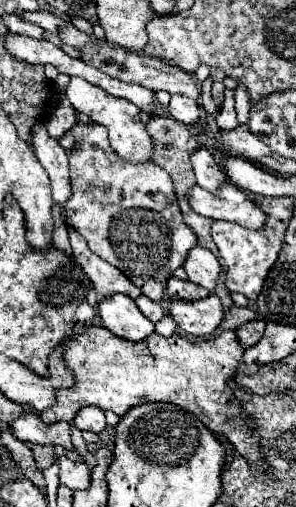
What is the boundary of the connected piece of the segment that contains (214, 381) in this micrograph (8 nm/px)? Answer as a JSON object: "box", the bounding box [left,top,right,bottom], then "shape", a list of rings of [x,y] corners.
{"box":[42,326,264,468],"shape":[[[90,326],[84,332],[76,334],[64,352],[64,362],[72,368],[76,386],[60,388],[56,392],[56,404],[52,408],[48,408],[46,412],[42,412],[42,422],[46,422],[46,424],[54,424],[54,422],[62,422],[62,420],[72,422],[76,412],[84,406],[98,406],[100,410],[112,410],[114,414],[124,416],[130,408],[134,408],[138,404],[170,402],[170,404],[176,404],[176,406],[188,410],[190,414],[194,414],[202,424],[206,424],[208,430],[224,434],[234,444],[234,448],[246,456],[246,460],[254,468],[264,468],[262,458],[260,458],[262,450],[258,444],[254,444],[254,428],[250,428],[250,422],[246,418],[242,418],[242,408],[238,408],[238,404],[234,404],[234,394],[228,388],[228,380],[234,378],[236,368],[242,362],[242,354],[244,354],[244,350],[238,344],[234,330],[226,330],[218,338],[204,340],[204,342],[190,342],[184,336],[176,336],[176,334],[170,338],[164,338],[156,332],[150,334],[144,342],[130,342],[130,340],[114,336],[104,326]]]}

